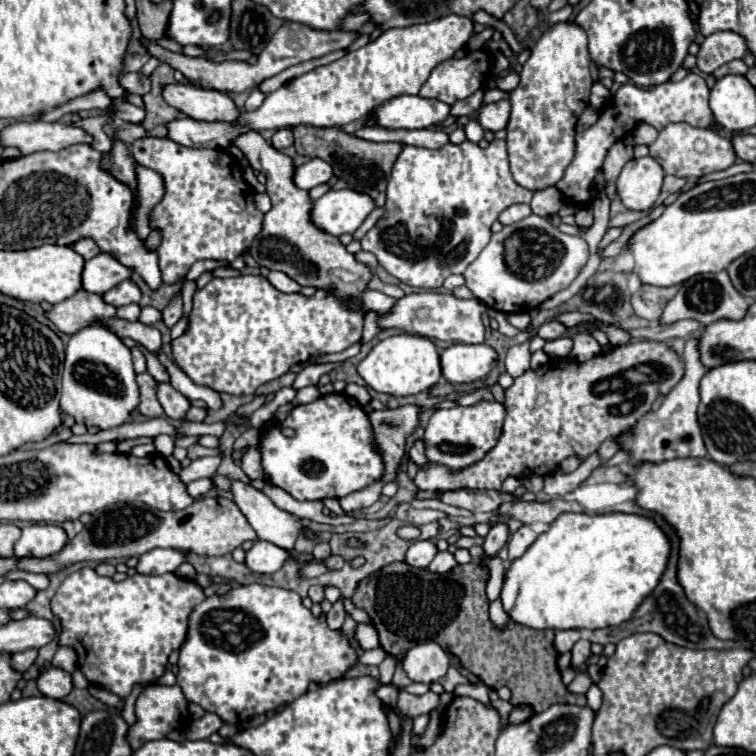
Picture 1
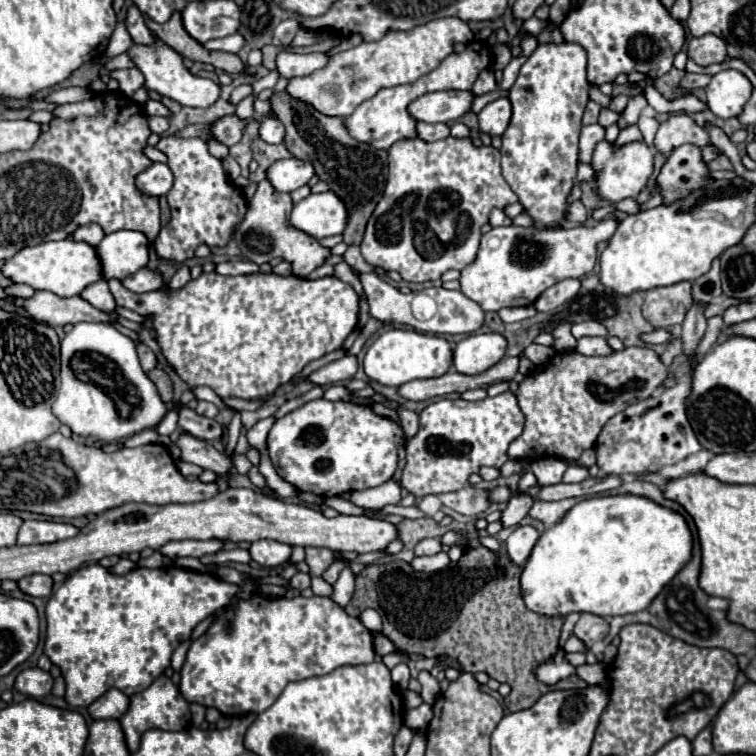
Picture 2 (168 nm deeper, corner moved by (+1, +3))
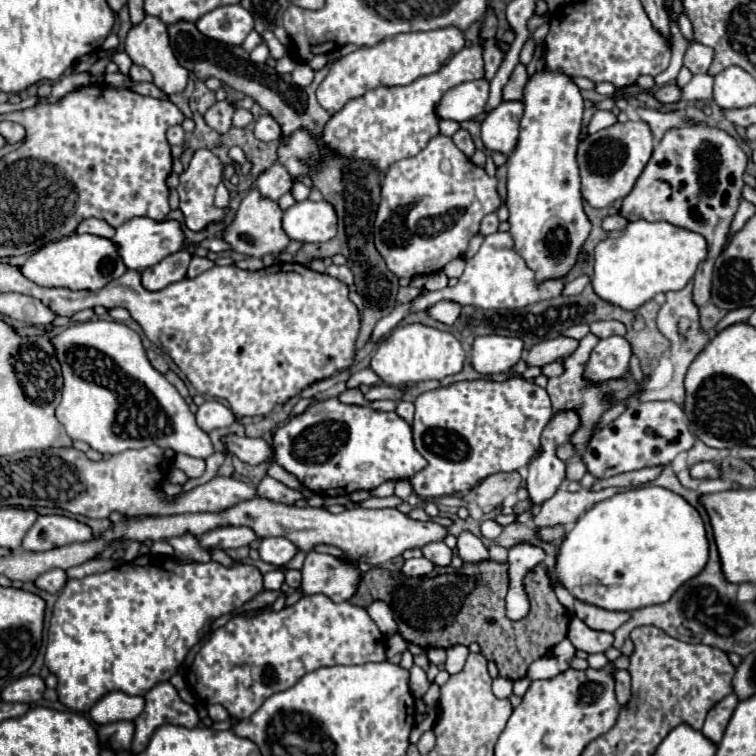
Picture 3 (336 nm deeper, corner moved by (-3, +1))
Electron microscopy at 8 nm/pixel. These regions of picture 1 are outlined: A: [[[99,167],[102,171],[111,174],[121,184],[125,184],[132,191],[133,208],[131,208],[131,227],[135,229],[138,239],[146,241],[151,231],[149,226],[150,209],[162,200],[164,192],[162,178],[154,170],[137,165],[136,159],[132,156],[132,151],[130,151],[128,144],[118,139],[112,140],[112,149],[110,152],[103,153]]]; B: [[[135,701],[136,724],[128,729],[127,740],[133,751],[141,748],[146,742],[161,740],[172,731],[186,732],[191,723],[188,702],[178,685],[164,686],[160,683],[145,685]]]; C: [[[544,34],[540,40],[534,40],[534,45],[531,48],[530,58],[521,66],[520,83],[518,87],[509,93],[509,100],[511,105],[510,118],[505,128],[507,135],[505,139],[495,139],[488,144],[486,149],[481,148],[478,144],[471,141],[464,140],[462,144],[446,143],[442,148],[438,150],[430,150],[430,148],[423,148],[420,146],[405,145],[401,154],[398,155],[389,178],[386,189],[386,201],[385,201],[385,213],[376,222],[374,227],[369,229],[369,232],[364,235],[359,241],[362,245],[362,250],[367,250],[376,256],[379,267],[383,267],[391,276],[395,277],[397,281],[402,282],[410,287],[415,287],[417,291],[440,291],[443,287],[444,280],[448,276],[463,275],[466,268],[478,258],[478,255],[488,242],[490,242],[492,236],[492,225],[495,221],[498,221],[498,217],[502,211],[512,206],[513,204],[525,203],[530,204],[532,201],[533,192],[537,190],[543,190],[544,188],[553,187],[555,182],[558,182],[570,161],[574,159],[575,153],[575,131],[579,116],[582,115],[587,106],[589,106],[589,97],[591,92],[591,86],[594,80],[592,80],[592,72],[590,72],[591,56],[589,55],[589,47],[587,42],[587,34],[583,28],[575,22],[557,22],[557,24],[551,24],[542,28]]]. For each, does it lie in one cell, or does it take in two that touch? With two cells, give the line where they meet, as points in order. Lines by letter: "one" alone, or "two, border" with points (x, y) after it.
A: two, border (137, 165), (135, 172), (138, 205), (134, 217), (134, 227)
B: one
C: two, border (505, 139), (509, 169), (513, 177), (532, 192)

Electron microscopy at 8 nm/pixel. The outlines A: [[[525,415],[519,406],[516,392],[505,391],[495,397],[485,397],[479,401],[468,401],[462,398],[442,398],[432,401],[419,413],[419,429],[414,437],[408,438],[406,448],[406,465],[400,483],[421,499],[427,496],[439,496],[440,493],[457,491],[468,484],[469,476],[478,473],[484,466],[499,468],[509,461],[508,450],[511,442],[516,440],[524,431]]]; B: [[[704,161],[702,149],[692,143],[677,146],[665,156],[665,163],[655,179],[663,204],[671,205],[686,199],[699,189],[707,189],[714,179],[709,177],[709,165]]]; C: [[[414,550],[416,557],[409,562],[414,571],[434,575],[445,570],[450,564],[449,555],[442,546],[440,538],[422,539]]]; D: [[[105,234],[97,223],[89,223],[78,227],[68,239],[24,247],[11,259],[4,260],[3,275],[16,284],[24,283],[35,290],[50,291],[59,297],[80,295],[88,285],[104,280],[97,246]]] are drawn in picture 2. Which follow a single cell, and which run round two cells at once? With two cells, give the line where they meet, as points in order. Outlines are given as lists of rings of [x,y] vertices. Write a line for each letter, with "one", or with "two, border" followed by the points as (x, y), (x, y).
A: one
B: one
C: two, border (444, 548), (434, 554), (416, 556)
D: two, border (71, 237), (75, 240), (82, 240), (96, 248)

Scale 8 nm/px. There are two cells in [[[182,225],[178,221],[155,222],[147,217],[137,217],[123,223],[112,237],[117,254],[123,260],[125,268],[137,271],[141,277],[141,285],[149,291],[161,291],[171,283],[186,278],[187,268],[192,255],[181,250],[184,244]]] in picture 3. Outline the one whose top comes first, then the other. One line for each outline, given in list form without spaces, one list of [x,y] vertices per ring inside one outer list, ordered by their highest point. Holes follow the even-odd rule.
[[[137,217],[130,219],[127,223],[123,223],[121,227],[115,231],[115,236],[112,237],[113,243],[116,246],[117,254],[123,260],[125,268],[130,271],[137,271],[143,274],[145,269],[157,265],[167,255],[177,253],[182,249],[184,244],[184,233],[181,230],[182,225],[178,221],[155,222],[147,217]]]
[[[184,250],[167,255],[160,263],[145,269],[143,274],[140,274],[141,285],[149,291],[161,291],[171,283],[183,280],[186,278],[191,258],[192,255]]]

